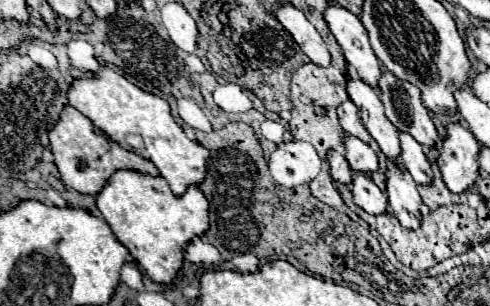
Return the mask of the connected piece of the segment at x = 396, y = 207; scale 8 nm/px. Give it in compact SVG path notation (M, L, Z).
M394 162L390 164L386 178L390 212L406 230L418 230L422 224L422 200L416 190L416 182L408 172L398 170Z

